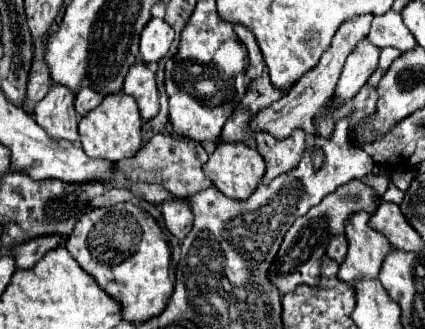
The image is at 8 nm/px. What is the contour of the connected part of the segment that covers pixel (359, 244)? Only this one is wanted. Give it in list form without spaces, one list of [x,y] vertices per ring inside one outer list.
[[[360,211],[360,213],[354,213],[346,225],[344,235],[348,239],[348,253],[340,263],[338,277],[350,285],[356,277],[362,277],[362,275],[378,277],[380,265],[388,255],[388,251],[392,249],[388,239],[368,225],[368,219],[370,219],[370,213]]]

